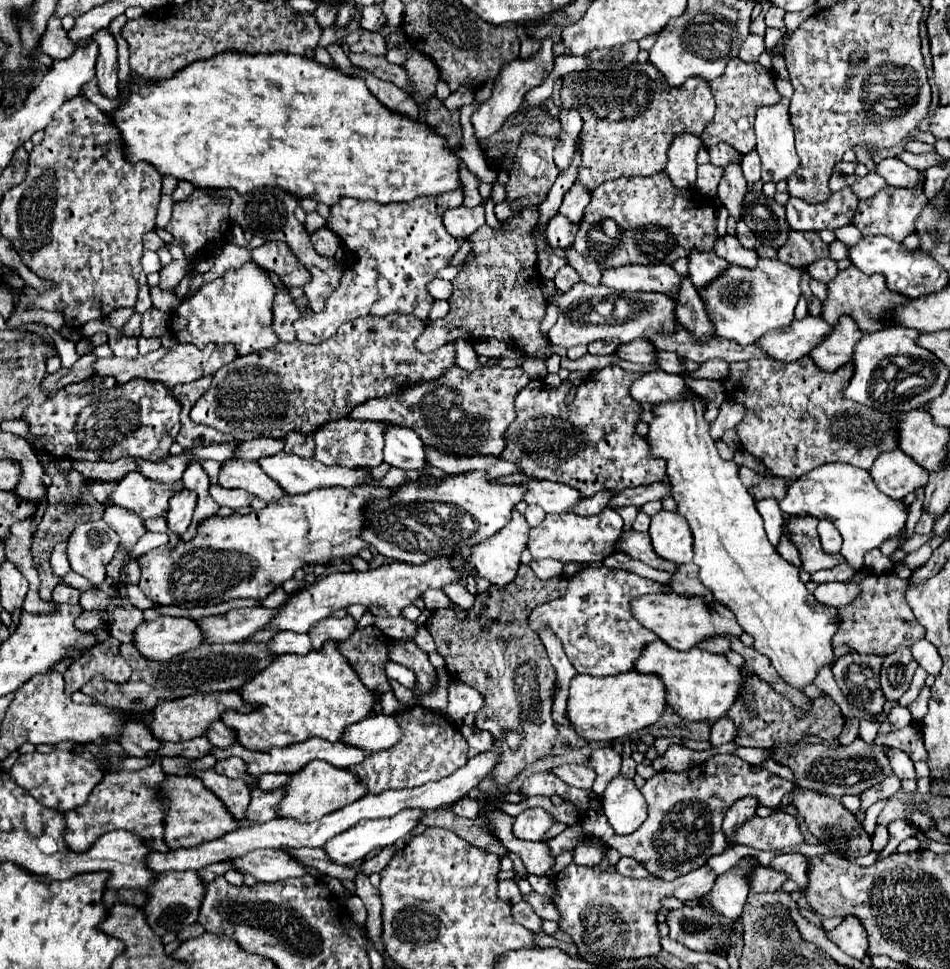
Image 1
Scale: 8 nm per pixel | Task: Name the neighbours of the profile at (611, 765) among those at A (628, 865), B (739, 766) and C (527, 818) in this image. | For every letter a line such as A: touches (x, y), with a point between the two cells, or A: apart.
A: apart
B: touches (596, 794)
C: apart

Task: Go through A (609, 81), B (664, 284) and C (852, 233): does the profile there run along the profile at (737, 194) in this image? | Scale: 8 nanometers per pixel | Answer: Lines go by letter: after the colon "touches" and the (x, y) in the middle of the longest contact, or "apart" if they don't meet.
A: apart
B: apart
C: apart

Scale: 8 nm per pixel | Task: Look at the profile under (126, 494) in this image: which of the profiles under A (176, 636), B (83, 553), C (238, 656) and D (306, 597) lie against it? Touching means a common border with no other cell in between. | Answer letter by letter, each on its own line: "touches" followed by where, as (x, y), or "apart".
A: apart
B: apart
C: apart
D: apart

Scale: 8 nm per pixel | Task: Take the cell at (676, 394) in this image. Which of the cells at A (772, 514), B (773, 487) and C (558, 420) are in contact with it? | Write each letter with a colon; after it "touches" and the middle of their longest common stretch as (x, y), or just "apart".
A: apart
B: apart
C: touches (630, 390)

